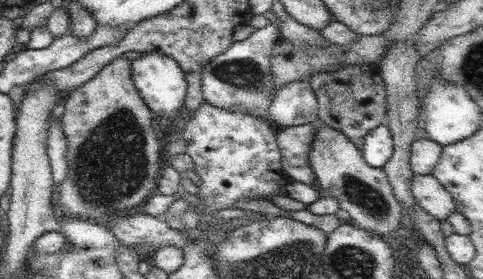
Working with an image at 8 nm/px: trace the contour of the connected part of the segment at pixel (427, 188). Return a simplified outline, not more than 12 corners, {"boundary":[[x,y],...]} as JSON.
{"boundary":[[413,174],[416,202],[439,221],[453,196],[431,174]]}

